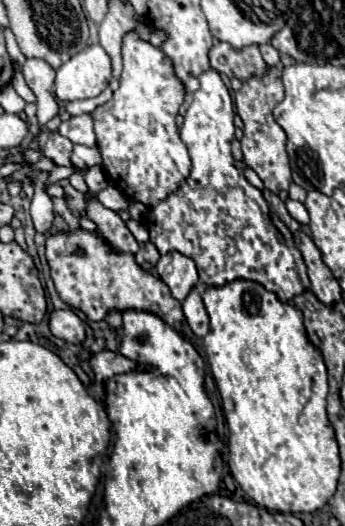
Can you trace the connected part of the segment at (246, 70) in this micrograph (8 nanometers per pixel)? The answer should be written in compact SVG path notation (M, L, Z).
M226 42L212 46L210 66L216 72L226 74L228 78L236 76L238 80L248 80L252 74L260 74L260 70L268 68L264 58L260 56L258 46L246 46L242 50L236 50Z

